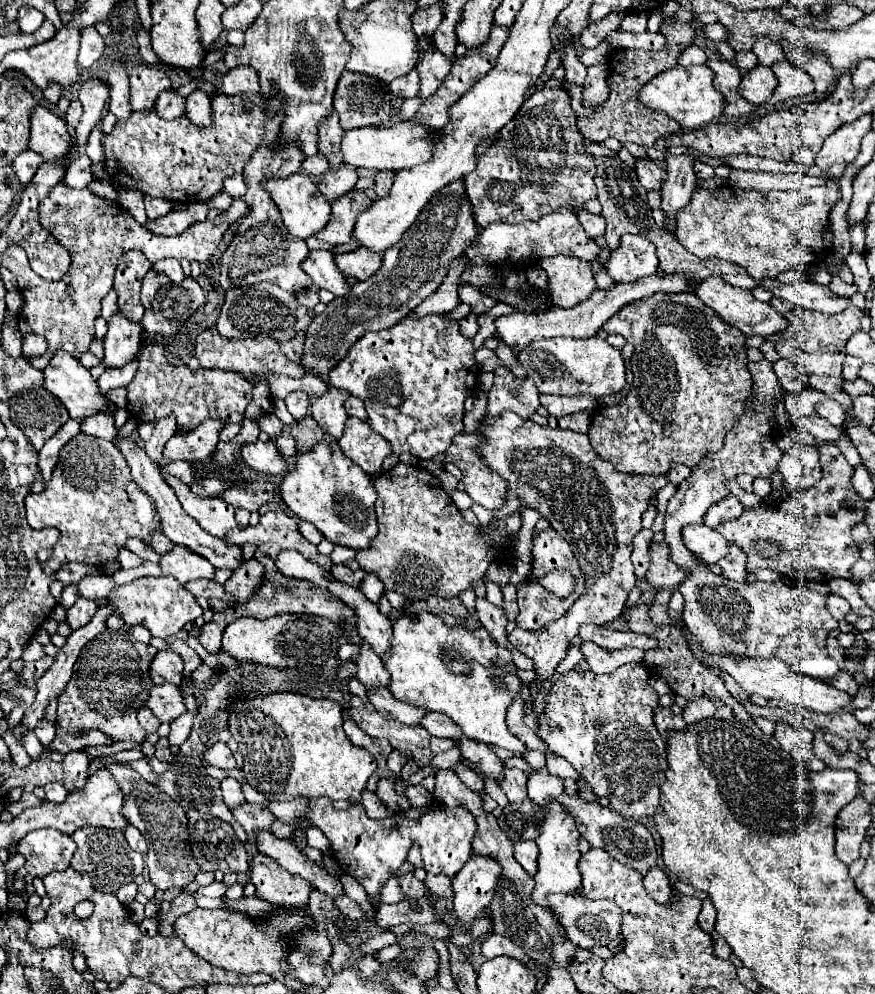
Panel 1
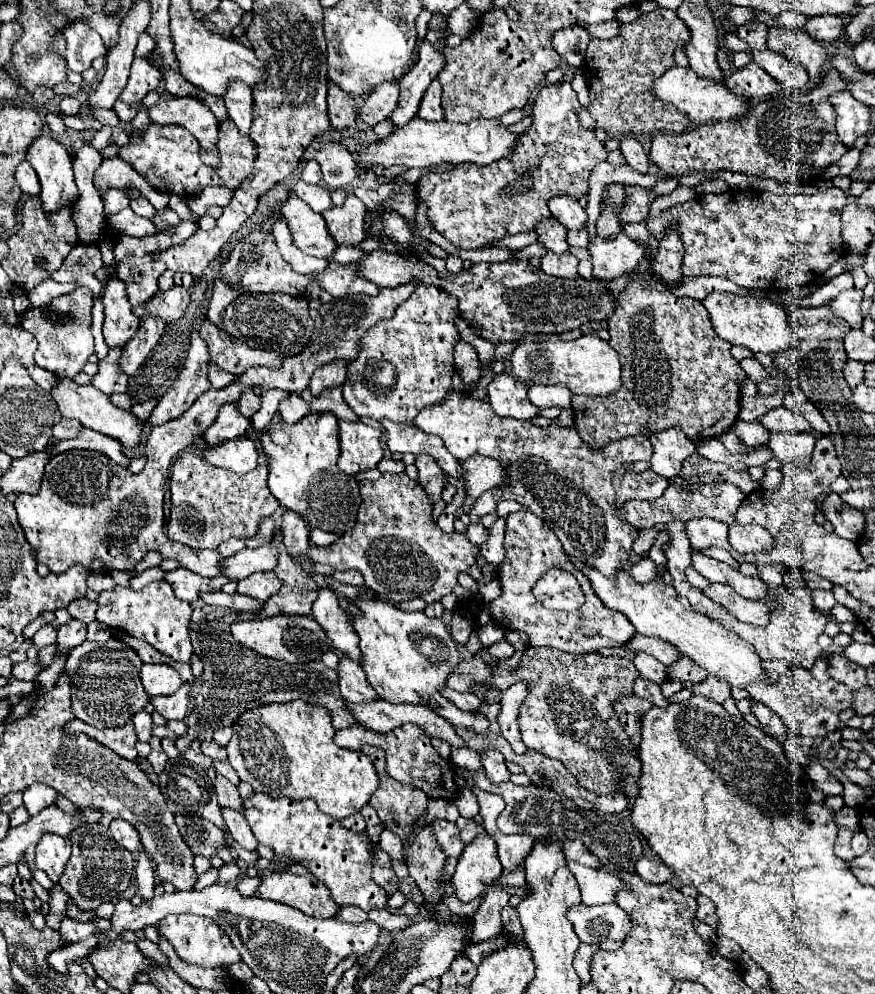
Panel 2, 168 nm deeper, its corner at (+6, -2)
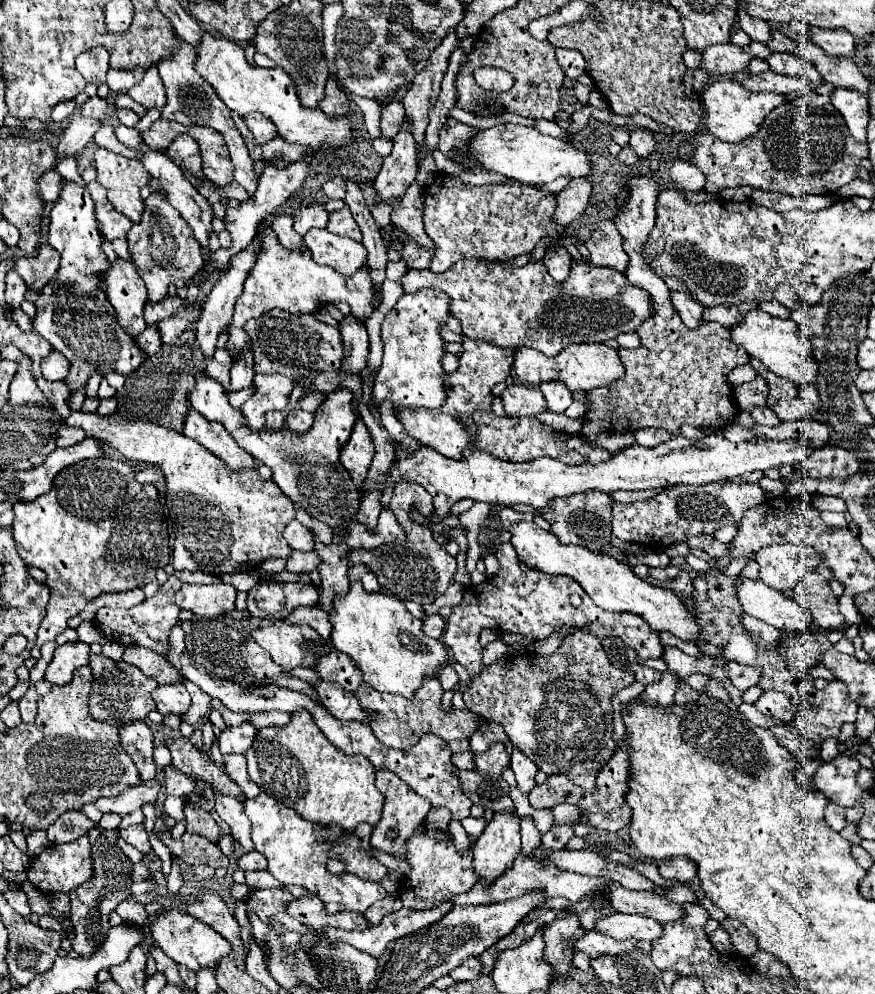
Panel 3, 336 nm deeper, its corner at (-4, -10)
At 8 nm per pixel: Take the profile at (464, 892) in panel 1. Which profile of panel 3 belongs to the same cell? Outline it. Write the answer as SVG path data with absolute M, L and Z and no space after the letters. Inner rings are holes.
M496 812L472 852L474 870L480 878L492 882L502 876L520 854L520 816L516 812Z

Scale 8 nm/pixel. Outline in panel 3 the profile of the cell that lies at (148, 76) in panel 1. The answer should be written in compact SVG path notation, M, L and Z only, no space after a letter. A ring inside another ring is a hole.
M152 66L146 70L144 78L128 90L128 96L134 98L138 104L142 104L144 108L162 108L166 104L165 88L158 74L158 70Z

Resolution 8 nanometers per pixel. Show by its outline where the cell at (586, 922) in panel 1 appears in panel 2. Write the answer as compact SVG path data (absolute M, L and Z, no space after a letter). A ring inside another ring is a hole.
M574 904L566 916L572 922L576 936L584 944L600 944L604 940L622 942L632 928L628 914L618 904Z

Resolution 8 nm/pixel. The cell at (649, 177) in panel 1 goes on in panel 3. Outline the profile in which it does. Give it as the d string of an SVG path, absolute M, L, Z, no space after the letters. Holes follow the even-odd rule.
M634 128L630 132L630 146L640 158L646 158L654 150L654 144L656 144L654 134L648 128Z

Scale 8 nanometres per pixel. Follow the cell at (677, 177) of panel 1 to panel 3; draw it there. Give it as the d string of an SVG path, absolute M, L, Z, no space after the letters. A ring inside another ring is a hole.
M686 290L672 292L672 304L674 304L676 312L680 314L682 322L684 322L690 330L694 330L696 326L700 326L704 308L700 306L700 302L694 302Z

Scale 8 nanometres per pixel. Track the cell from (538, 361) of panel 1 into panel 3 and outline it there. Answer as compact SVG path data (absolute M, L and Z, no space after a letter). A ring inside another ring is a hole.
M568 344L558 356L548 358L532 348L520 348L514 354L512 370L516 372L516 378L524 386L538 386L542 382L560 380L564 382L572 392L574 390L592 390L598 386L608 386L610 382L624 376L624 366L618 358L618 352L606 344Z

